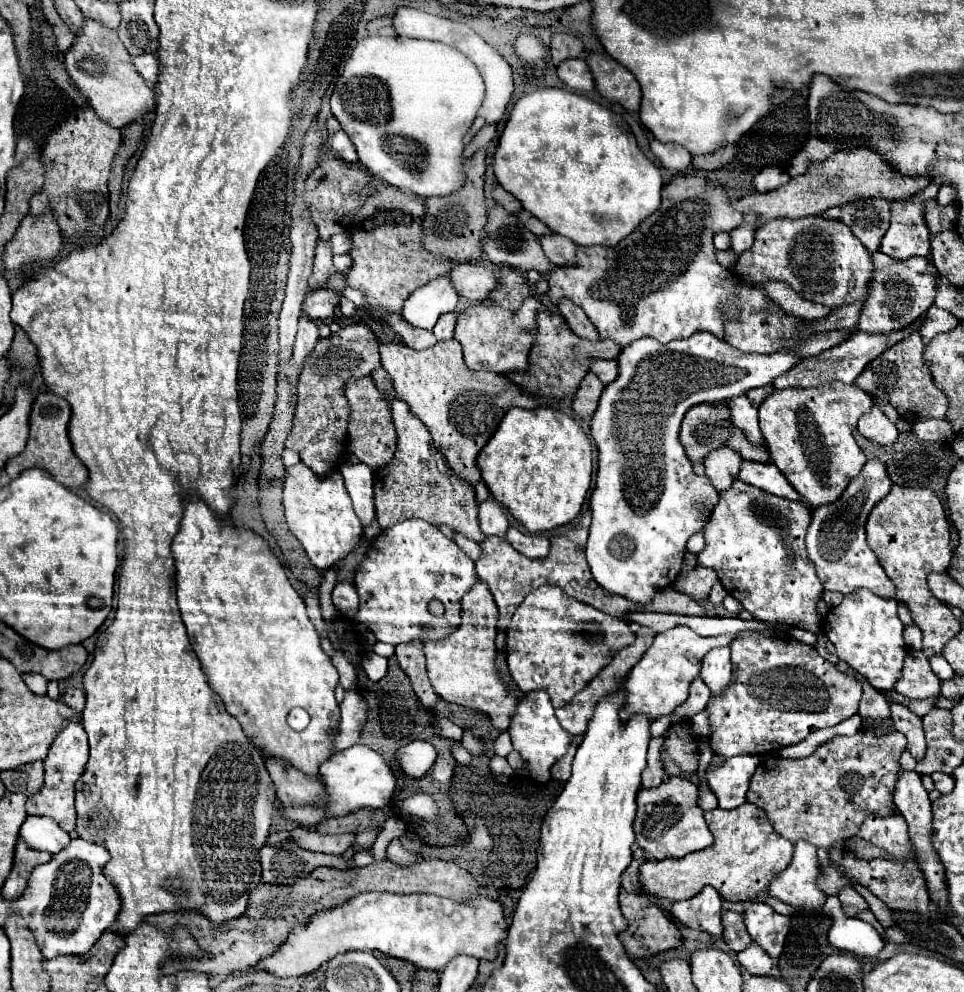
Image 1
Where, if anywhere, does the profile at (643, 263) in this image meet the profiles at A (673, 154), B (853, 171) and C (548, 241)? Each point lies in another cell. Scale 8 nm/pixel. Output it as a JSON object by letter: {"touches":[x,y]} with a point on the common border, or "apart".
{"A":{"touches":[680,172]},"B":{"touches":[736,210]},"C":{"touches":[570,264]}}

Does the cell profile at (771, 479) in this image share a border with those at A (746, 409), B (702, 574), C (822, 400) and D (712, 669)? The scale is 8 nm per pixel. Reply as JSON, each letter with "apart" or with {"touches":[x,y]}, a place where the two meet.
{"A":"apart","B":"apart","C":{"touches":[787,480]},"D":"apart"}

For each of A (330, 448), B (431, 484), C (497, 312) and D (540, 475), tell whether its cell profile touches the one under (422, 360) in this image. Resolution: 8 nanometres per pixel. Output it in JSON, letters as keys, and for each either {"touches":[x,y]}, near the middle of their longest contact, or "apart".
{"A":{"touches":[379,354]},"B":{"touches":[433,441]},"C":{"touches":[467,365]},"D":{"touches":[497,427]}}

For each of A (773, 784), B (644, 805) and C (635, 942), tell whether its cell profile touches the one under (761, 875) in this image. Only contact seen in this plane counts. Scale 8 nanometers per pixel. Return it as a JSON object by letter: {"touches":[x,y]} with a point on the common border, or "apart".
{"A":{"touches":[770,822]},"B":{"touches":[693,851]},"C":{"touches":[641,894]}}

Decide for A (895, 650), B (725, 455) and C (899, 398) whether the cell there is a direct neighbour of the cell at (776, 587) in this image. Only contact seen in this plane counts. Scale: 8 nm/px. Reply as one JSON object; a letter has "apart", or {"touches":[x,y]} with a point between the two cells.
{"A":{"touches":[822,625]},"B":{"touches":[729,487]},"C":"apart"}

